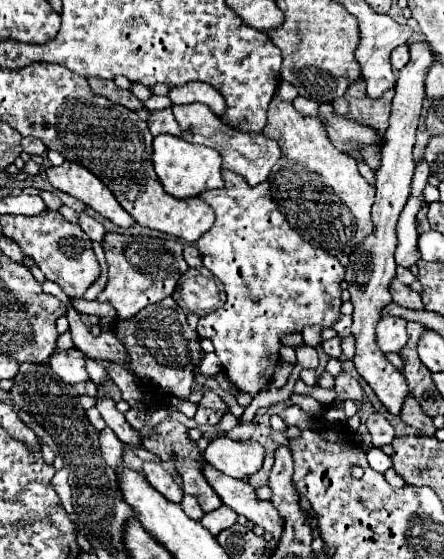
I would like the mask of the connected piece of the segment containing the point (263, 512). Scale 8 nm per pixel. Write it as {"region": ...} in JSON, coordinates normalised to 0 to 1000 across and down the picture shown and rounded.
{"region":[[[453,828],[453,846],[480,871],[480,878],[498,889],[507,903],[529,911],[538,921],[552,921],[561,932],[579,936],[597,950],[615,957],[619,968],[628,968],[637,953],[637,928],[628,925],[624,911],[606,896],[588,896],[570,871],[543,857],[525,857],[502,850],[498,843],[480,839],[471,828]]]}

